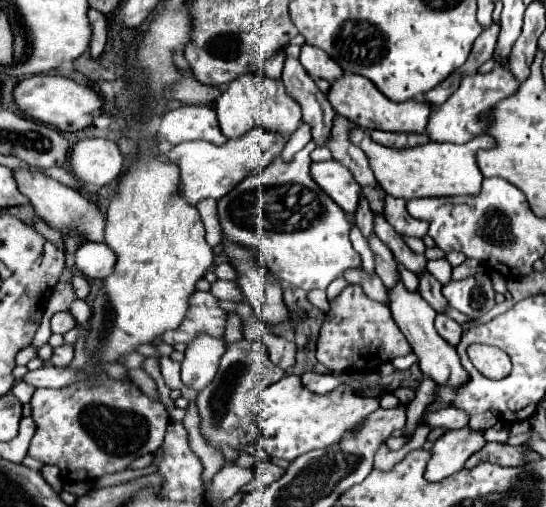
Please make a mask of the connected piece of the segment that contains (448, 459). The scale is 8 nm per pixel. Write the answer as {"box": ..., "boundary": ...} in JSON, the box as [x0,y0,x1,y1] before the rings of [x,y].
{"box":[426,428,484,482],"boundary":[[[470,428],[446,430],[430,448],[430,460],[426,466],[426,480],[438,482],[464,468],[464,462],[484,446],[482,432],[470,432]]]}

